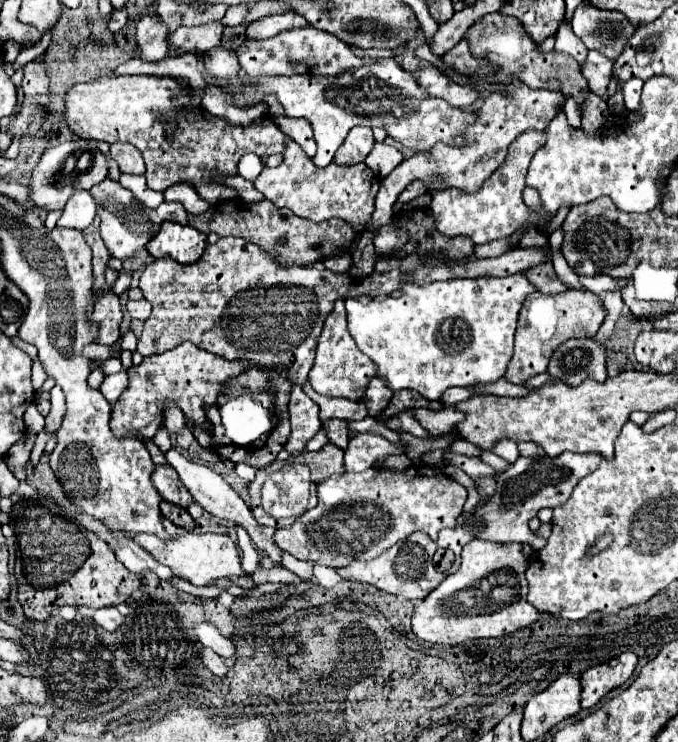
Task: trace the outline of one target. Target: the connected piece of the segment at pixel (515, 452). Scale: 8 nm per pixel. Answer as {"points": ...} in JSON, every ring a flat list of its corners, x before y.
{"points":[[499,441,495,447,493,447,493,453,497,453,499,457,503,457,505,461,509,463,515,463,521,455,519,455,519,447,515,441]]}

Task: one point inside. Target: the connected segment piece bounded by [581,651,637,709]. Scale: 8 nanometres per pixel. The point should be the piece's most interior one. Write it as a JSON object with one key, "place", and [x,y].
{"place":[599,680]}

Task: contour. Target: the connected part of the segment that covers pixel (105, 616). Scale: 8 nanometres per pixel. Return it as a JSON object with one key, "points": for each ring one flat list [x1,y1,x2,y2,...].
{"points":[[101,607,93,611,93,621,107,631,115,631,123,623,123,615,117,611,117,607]]}

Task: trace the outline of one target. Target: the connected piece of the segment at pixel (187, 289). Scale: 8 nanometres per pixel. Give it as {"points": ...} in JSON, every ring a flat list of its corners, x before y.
{"points":[[223,237,215,245,207,245,201,259,191,265,163,257,155,259,143,271,139,289,143,291,143,299,153,305,153,311,145,321,137,351,149,357,173,349,183,341,191,341,199,349,221,355,227,361,293,369,297,385,303,385,313,367,317,339,335,299,359,297,363,293,371,297,389,295,407,283,421,285,451,277,505,277,527,271,543,261,545,253,541,249,515,247,495,259,471,259,459,265,419,265,411,273,401,273,397,267,389,273,373,273,361,283,355,283,347,273,333,273,319,265,279,267,257,245,237,237]]}

